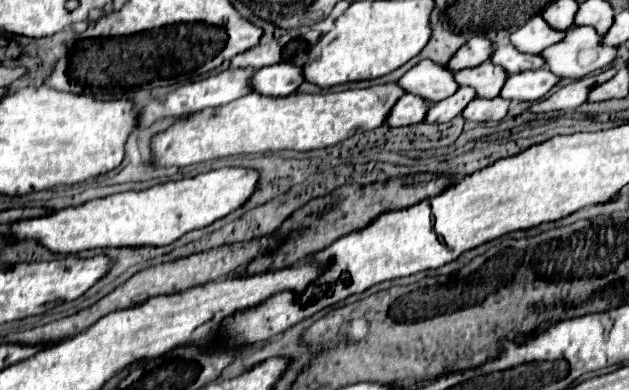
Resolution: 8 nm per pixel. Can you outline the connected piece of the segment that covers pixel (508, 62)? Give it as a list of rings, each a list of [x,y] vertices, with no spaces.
[[[512,44],[498,46],[494,50],[492,62],[494,64],[502,64],[506,68],[506,72],[510,72],[510,74],[524,72],[524,70],[546,68],[546,60],[540,54],[524,54],[524,52],[518,52]]]

